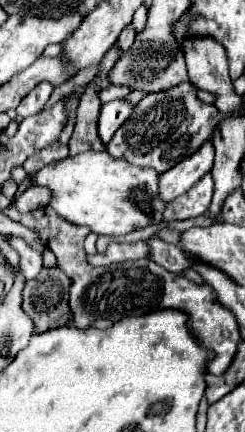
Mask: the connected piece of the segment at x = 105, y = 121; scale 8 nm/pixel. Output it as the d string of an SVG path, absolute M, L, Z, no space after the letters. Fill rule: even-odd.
M113 100L113 102L103 104L101 116L99 116L99 136L101 136L103 144L107 144L113 136L113 132L129 120L133 110L135 110L135 104L131 104L127 100Z

